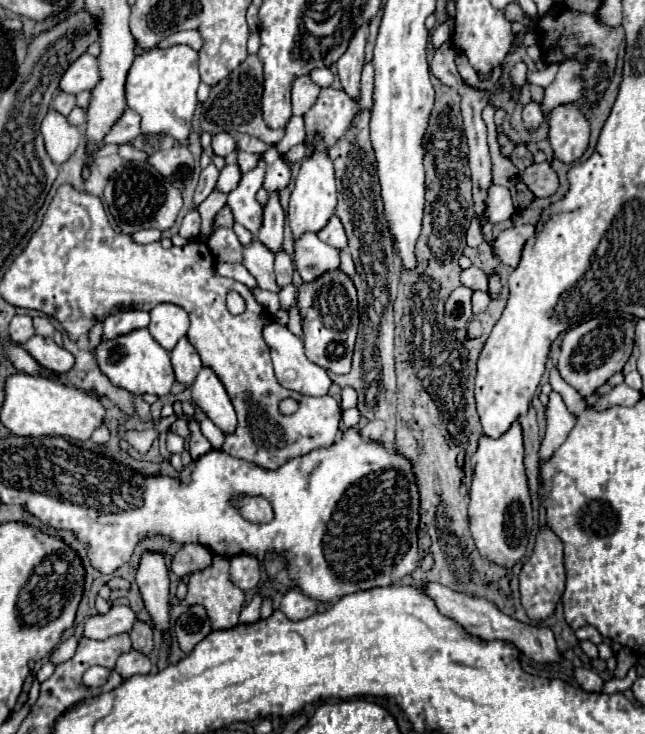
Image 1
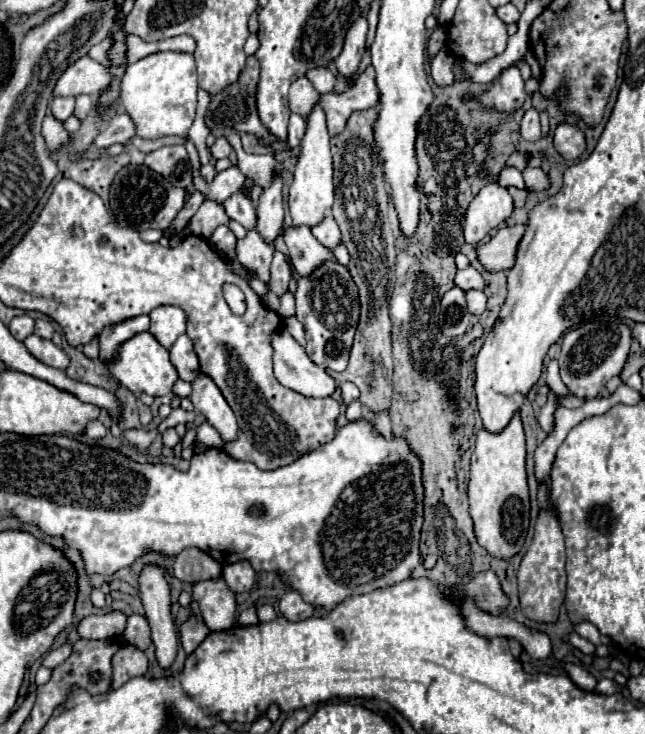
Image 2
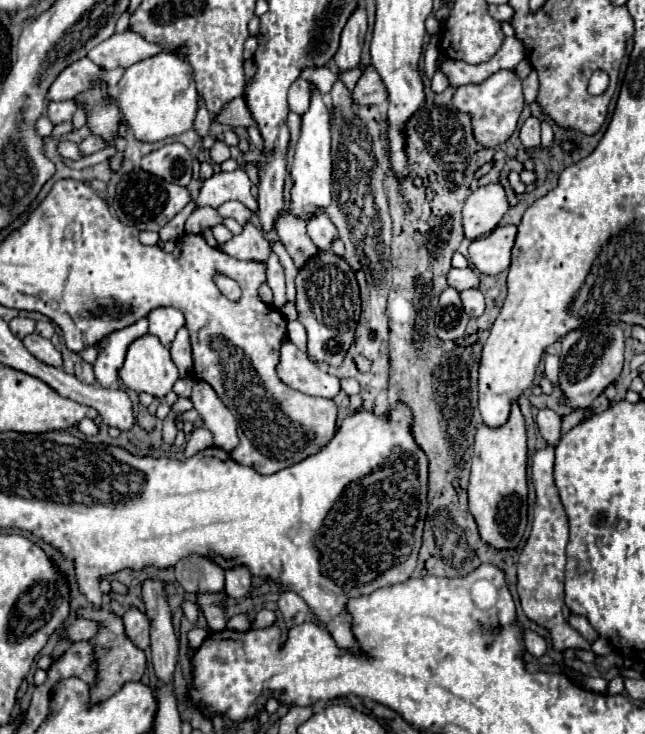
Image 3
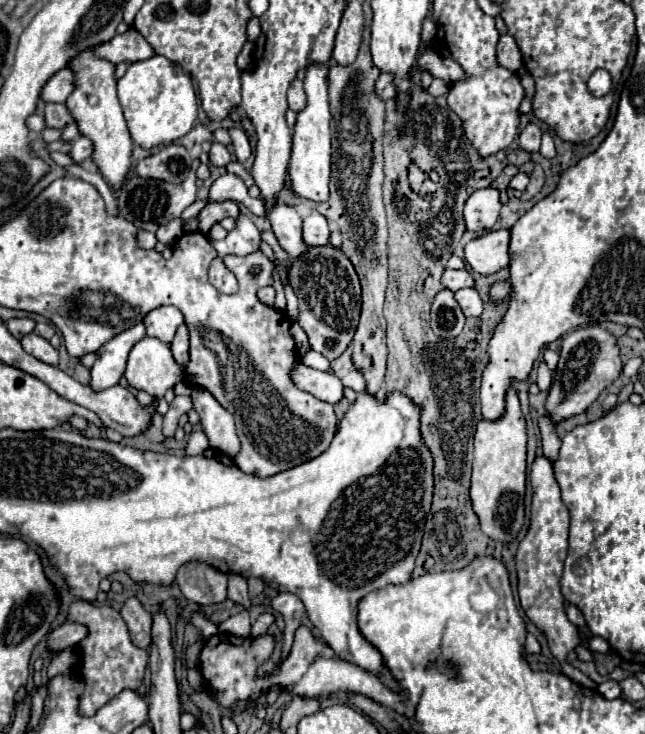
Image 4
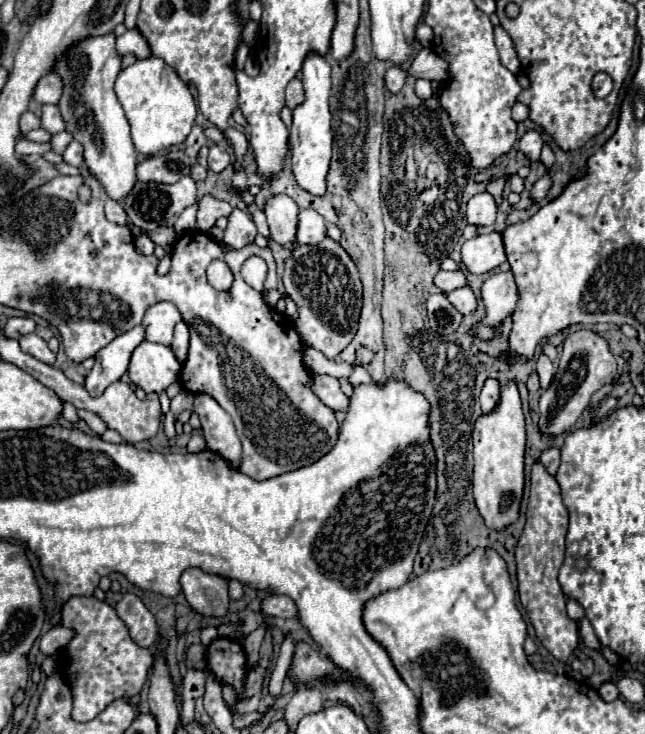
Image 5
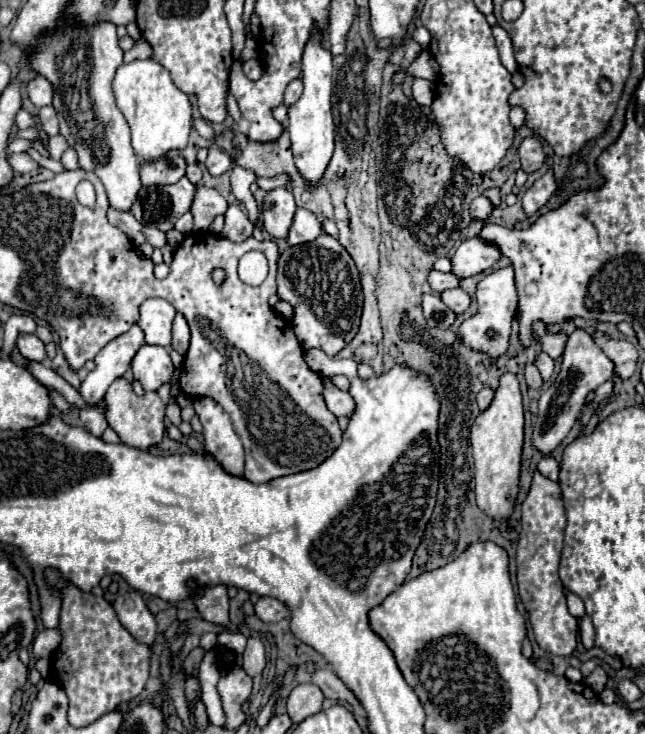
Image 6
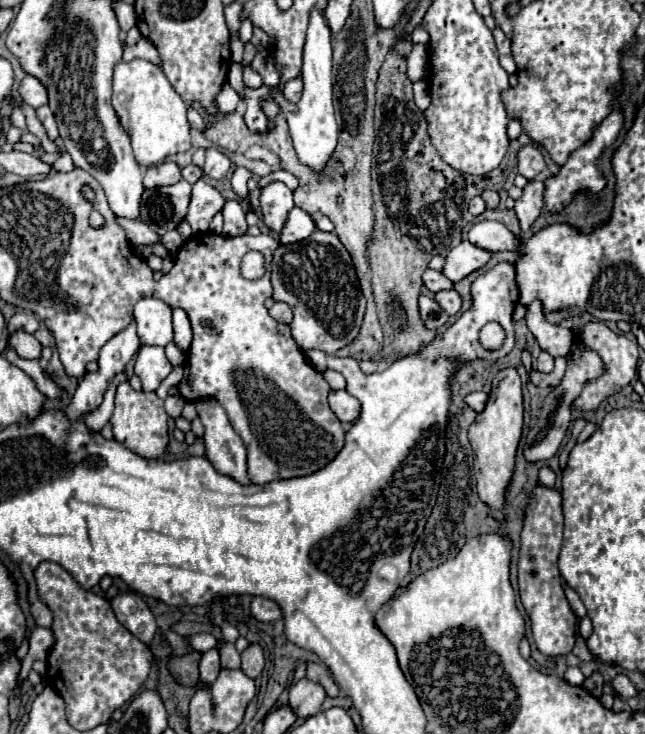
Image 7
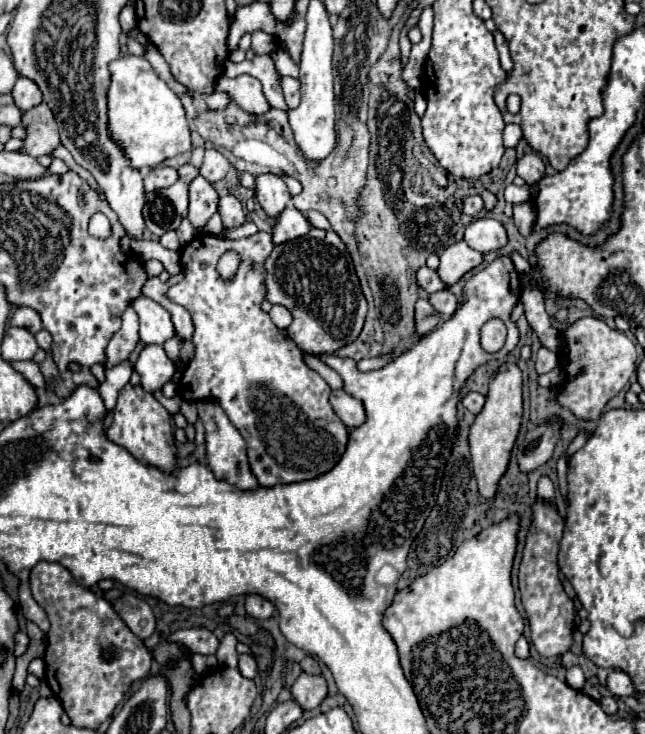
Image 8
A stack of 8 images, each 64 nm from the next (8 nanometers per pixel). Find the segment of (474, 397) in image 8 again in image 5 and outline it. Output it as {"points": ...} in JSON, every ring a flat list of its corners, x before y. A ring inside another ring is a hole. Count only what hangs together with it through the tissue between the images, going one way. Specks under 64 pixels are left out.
{"points":[[488,378,484,382,482,394,480,394,480,404,482,404,482,412,490,414,500,402,500,382,496,378]]}

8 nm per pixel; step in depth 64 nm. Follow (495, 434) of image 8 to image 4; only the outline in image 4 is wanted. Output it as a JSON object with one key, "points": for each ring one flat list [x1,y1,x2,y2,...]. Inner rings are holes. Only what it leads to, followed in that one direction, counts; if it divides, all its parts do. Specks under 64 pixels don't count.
{"points":[[510,388,506,396,506,414,496,420,480,420,474,434,474,460,472,460,472,484,470,484,470,502,472,510,480,518,482,532,498,542,512,542,518,538,524,526,524,494,526,494,526,422,520,410,516,390]]}

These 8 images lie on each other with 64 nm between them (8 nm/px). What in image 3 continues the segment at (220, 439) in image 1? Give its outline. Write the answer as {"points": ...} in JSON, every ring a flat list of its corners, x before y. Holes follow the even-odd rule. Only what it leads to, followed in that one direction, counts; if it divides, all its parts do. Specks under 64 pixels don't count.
{"points":[[202,426,202,428,196,428,196,430,192,432,186,448,184,448,184,456,190,458,190,456,194,456,196,452,202,452,204,448,210,448,212,444,214,444,212,432,210,432,208,428,204,428,204,426]]}

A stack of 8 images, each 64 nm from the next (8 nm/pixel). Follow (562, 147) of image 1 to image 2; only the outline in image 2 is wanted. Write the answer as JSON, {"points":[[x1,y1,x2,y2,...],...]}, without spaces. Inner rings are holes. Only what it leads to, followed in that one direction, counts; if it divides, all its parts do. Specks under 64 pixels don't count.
{"points":[[560,122,554,130,554,148,560,152,560,156,564,160,574,162,586,150,584,132,576,124]]}

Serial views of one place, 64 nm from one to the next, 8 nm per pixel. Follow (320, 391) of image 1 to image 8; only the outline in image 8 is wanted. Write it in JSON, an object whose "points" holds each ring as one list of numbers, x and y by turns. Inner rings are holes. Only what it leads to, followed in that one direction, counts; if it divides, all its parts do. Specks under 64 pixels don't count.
{"points":[[334,390,330,394,330,404,336,412,336,416,350,428,356,428,364,422,364,406,360,404,360,400,352,398,350,394,346,394,344,390]]}

